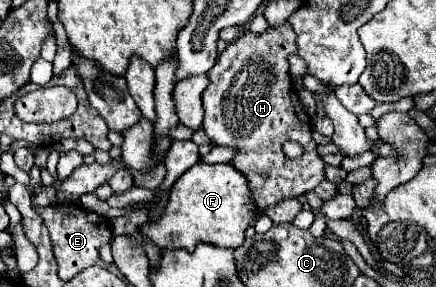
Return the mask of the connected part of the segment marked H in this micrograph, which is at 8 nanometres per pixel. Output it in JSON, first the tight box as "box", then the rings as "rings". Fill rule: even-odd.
{"box":[203,22,325,216],"rings":[[[285,22],[283,26],[277,26],[273,30],[267,30],[263,34],[245,32],[239,40],[231,42],[217,58],[217,64],[207,72],[209,86],[203,90],[203,108],[205,108],[205,120],[203,120],[203,132],[215,146],[229,146],[235,150],[235,156],[231,164],[245,174],[249,190],[253,192],[253,204],[257,208],[257,214],[261,216],[265,208],[279,204],[281,200],[299,198],[303,192],[315,190],[317,184],[325,180],[325,164],[321,156],[317,154],[317,144],[313,144],[311,138],[311,118],[303,112],[295,84],[289,76],[289,62],[287,56],[297,52],[295,46],[295,34],[293,28]],[[287,140],[299,142],[303,146],[303,156],[291,160],[283,154],[283,144]]]}

